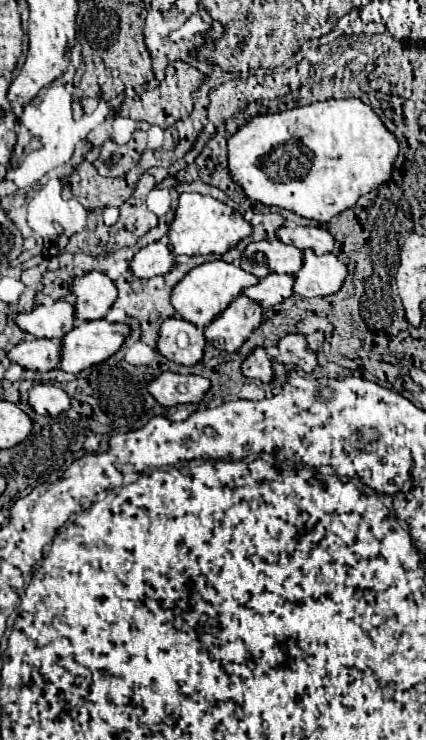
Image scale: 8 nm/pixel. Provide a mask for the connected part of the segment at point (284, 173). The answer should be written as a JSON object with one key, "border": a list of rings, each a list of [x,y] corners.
{"border":[[[358,98],[324,100],[304,108],[284,110],[252,118],[228,140],[228,168],[232,180],[250,200],[292,210],[316,222],[330,222],[342,210],[352,208],[360,196],[376,190],[392,178],[398,156],[398,140],[380,116]]]}

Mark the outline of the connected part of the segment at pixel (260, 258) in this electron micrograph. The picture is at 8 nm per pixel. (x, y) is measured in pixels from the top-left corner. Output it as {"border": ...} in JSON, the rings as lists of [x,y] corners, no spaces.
{"border":[[[278,238],[252,242],[246,246],[240,266],[242,270],[264,278],[266,274],[296,274],[302,268],[302,250],[296,246],[288,246]]]}

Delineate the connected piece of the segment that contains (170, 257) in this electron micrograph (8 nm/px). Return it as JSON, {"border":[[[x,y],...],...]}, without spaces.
{"border":[[[158,240],[142,248],[134,260],[130,262],[132,272],[138,278],[152,278],[170,272],[176,266],[176,258],[170,250],[170,244],[166,240]]]}

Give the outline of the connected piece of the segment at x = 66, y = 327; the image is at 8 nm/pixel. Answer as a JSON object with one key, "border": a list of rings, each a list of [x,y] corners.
{"border":[[[58,300],[50,306],[42,304],[30,314],[18,314],[16,324],[36,338],[62,340],[74,328],[74,320],[74,304]]]}

